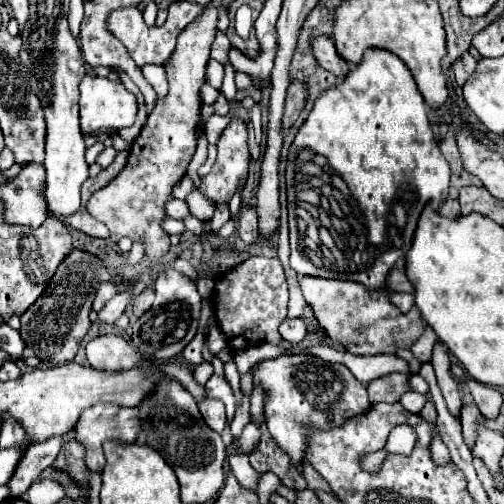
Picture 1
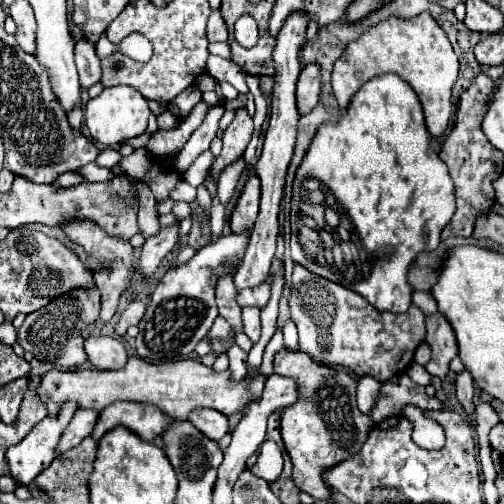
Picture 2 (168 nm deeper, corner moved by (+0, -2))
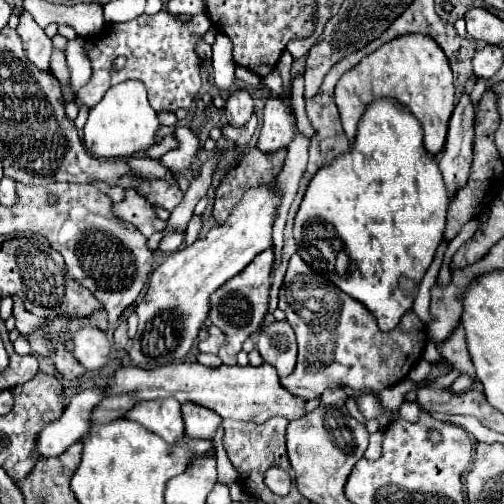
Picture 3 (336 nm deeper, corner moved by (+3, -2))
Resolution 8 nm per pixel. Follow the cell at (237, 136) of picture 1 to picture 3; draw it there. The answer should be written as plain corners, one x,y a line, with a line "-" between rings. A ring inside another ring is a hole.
236,89
228,95
228,101
224,105
224,113
228,117
228,123
234,127
242,127
254,113
254,99
246,89

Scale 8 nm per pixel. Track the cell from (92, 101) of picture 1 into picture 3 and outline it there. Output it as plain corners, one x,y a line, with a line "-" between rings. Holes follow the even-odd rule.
124,81
106,91
102,101
90,111
84,127
84,145
98,159
128,159
144,155
158,137
158,113
150,107
140,81

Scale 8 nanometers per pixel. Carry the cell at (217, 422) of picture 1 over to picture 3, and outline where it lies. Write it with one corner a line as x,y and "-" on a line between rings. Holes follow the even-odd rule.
184,403
182,417
186,425
186,435
198,439
214,439
214,433
222,421
214,411
198,407
196,403

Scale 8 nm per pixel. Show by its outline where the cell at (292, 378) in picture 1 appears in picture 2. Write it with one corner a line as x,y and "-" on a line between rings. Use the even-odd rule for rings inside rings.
281,349
275,355
275,373
291,377
299,385
297,403
285,407
281,413
281,437
293,461
293,481
313,499
331,499
329,489
321,479
323,469
357,455
373,427
373,419
359,411
355,379
339,367
321,367
301,351
293,353

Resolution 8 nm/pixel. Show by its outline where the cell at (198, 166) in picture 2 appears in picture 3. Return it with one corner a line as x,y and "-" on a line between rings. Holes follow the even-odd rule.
180,127
176,129
176,139
180,143
178,149
166,153
162,157
162,165
168,167
174,173
184,173
196,159
196,153
200,149
200,141
196,139
196,135
188,129
188,127

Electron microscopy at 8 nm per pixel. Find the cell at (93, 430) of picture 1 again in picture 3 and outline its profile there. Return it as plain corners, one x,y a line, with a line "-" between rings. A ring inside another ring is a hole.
174,399
142,401
132,411
126,413
126,419
144,425
146,429
160,435
168,443
174,443
178,437
184,435
180,403

